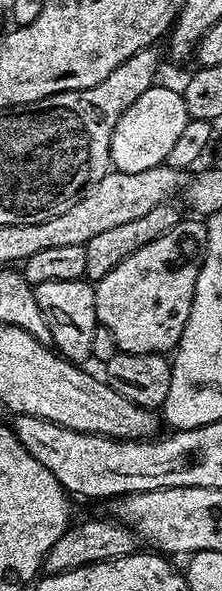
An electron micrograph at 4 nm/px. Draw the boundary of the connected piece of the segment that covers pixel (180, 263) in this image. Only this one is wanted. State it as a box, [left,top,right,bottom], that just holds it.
[94,219,206,355]

